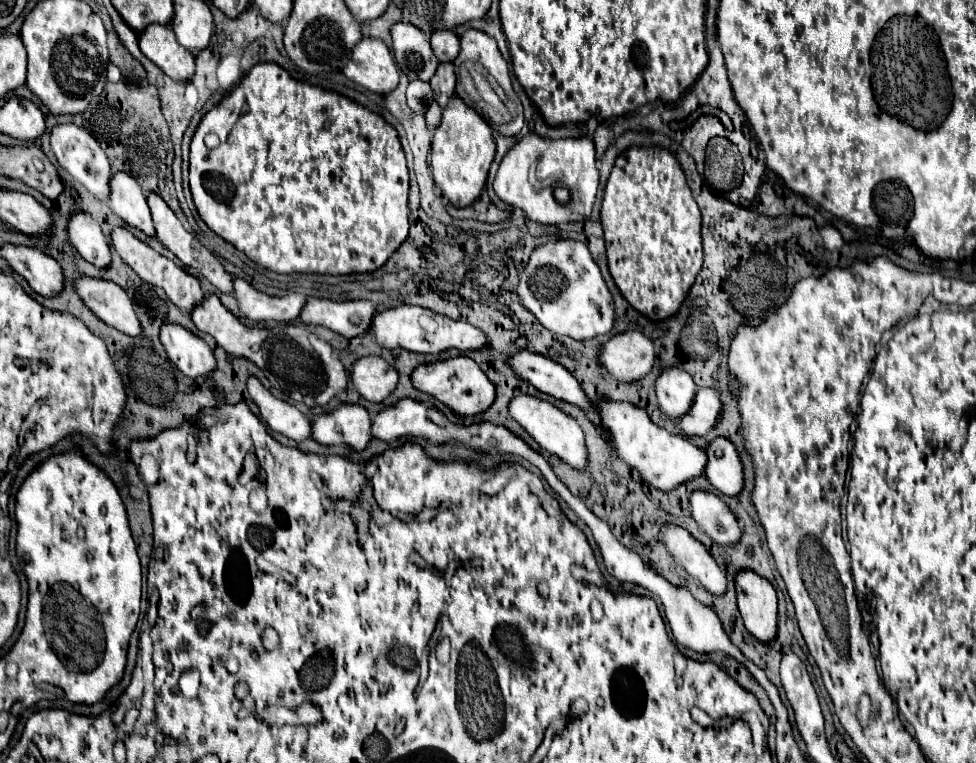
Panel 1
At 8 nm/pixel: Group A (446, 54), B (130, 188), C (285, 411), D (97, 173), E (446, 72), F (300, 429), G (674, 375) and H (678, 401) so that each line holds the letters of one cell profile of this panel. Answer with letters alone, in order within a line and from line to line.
A
B
C F
D
E
G H

